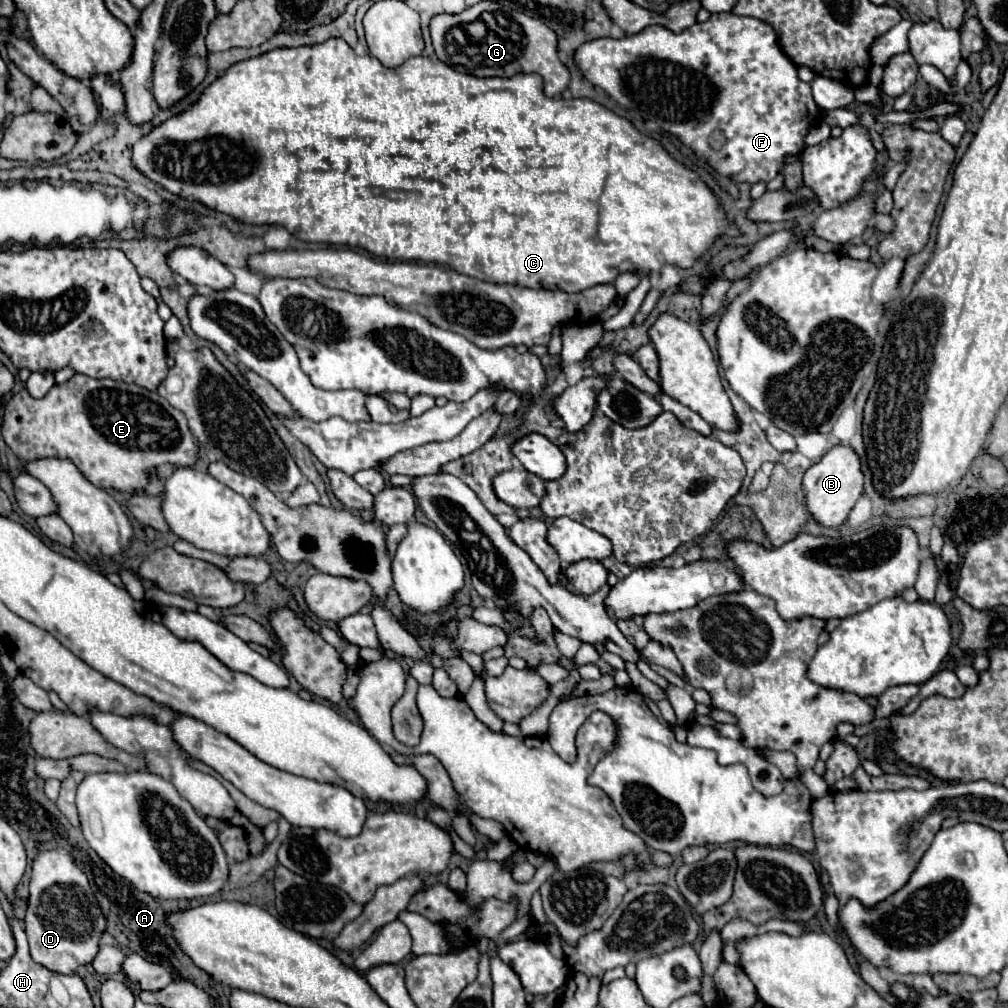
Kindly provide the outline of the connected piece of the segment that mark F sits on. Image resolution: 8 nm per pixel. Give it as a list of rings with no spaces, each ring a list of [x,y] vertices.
[[[722,12],[722,14],[712,14],[710,20],[706,20],[706,22],[696,22],[694,26],[686,28],[682,34],[674,34],[674,32],[670,32],[664,26],[648,26],[642,32],[626,36],[622,40],[598,38],[596,42],[586,42],[584,46],[580,46],[580,50],[576,50],[574,62],[594,86],[600,86],[604,92],[608,92],[610,98],[616,100],[620,106],[636,110],[646,120],[654,120],[662,130],[666,130],[670,134],[676,134],[684,146],[692,148],[698,156],[706,158],[706,162],[714,170],[718,170],[722,176],[728,176],[728,178],[732,178],[736,182],[756,184],[756,182],[770,182],[772,178],[776,178],[776,174],[782,172],[782,168],[784,168],[786,154],[798,156],[802,152],[802,148],[804,148],[804,138],[806,138],[808,130],[812,126],[820,124],[820,108],[816,106],[816,102],[812,98],[810,84],[800,82],[798,72],[796,72],[796,64],[780,48],[778,34],[772,30],[772,26],[768,26],[766,22],[760,22],[756,18],[746,18],[746,16],[736,16],[732,12]]]

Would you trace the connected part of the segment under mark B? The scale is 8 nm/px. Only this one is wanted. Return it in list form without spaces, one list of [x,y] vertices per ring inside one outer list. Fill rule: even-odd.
[[[834,446],[830,452],[822,456],[820,462],[806,470],[802,478],[802,488],[806,492],[806,512],[820,526],[838,528],[846,520],[846,516],[850,514],[864,490],[864,476],[856,452],[848,446]]]

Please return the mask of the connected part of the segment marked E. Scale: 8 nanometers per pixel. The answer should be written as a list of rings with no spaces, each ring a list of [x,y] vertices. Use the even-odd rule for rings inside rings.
[[[74,374],[72,380],[52,386],[44,398],[32,398],[26,390],[14,394],[4,410],[4,442],[22,462],[40,458],[66,458],[98,488],[114,488],[134,494],[144,490],[150,474],[160,464],[188,468],[198,462],[198,444],[186,424],[186,416],[154,390],[136,384],[94,380]]]

